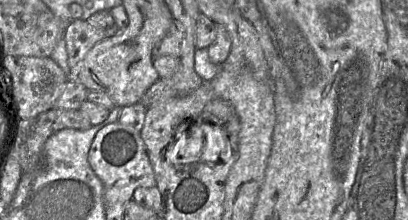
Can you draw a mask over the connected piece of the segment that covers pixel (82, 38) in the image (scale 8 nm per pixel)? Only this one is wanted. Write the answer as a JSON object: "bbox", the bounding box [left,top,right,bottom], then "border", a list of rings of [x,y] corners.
{"bbox":[64,20,108,70],"border":[[[72,20],[64,33],[68,64],[72,70],[92,47],[108,38],[106,33],[90,25],[86,20]]]}

